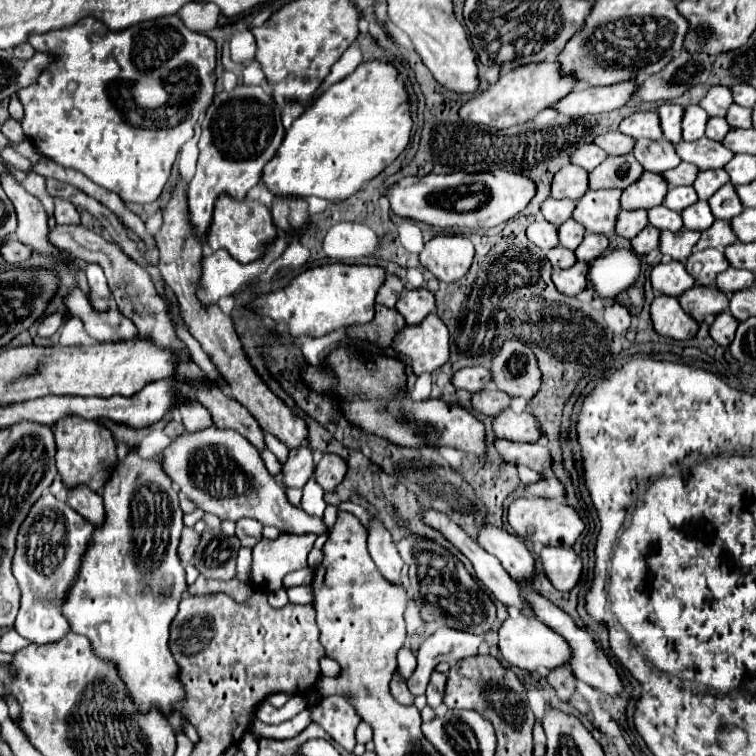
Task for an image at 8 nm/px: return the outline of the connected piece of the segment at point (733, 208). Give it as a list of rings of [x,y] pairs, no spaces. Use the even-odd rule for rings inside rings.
[[[726,183],[718,193],[714,193],[708,199],[708,203],[710,203],[710,209],[712,209],[714,217],[716,219],[726,219],[726,221],[730,221],[732,217],[740,215],[740,211],[744,209],[732,183]]]

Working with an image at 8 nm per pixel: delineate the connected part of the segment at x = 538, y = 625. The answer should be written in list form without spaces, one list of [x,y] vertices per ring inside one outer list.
[[[508,617],[502,623],[502,627],[500,627],[500,651],[502,651],[502,657],[512,667],[520,667],[524,671],[538,671],[542,675],[546,675],[548,671],[552,671],[556,667],[566,665],[572,657],[572,649],[562,635],[558,635],[554,629],[550,629],[540,619],[530,619],[530,617],[518,617],[518,619]]]

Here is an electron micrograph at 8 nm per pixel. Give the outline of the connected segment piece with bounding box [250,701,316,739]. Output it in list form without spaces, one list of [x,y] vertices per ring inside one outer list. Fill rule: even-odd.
[[[309,702],[307,707],[292,719],[285,721],[279,726],[266,725],[262,723],[256,715],[252,717],[252,727],[250,731],[258,733],[260,737],[276,737],[276,739],[284,739],[284,737],[294,737],[300,731],[303,731],[310,723],[310,711],[316,705],[314,702]]]

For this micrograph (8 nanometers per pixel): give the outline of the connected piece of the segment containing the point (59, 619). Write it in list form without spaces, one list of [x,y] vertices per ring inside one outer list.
[[[46,491],[32,505],[24,523],[20,525],[12,573],[20,585],[22,601],[14,629],[32,643],[52,643],[70,631],[70,625],[58,607],[62,605],[66,587],[70,587],[70,583],[74,583],[74,575],[78,575],[80,557],[86,551],[92,531],[94,527],[88,519],[68,507],[68,503],[58,501],[50,491]]]

